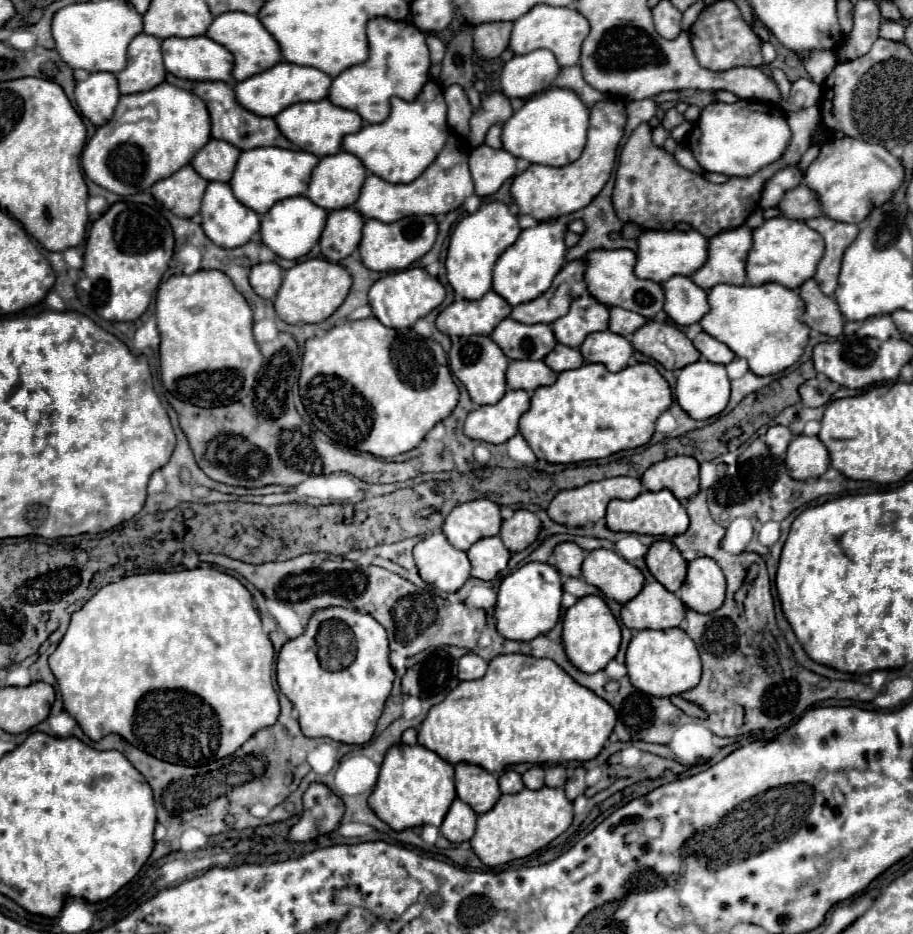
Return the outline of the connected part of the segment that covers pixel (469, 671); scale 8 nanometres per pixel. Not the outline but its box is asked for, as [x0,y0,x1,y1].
[457,652,487,680]

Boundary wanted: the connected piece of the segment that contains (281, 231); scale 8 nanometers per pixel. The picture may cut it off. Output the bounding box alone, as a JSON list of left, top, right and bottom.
[259,196,327,260]

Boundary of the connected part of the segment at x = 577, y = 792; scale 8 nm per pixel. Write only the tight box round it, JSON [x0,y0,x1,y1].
[565,768,587,800]

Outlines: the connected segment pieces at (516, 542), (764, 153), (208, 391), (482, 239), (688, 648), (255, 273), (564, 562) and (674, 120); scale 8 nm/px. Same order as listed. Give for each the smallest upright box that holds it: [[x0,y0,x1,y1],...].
[[501,510,541,552],[687,100,791,176],[157,270,261,408],[447,200,521,300],[627,628,701,696],[249,262,283,298],[553,542,587,578],[663,108,685,132]]

